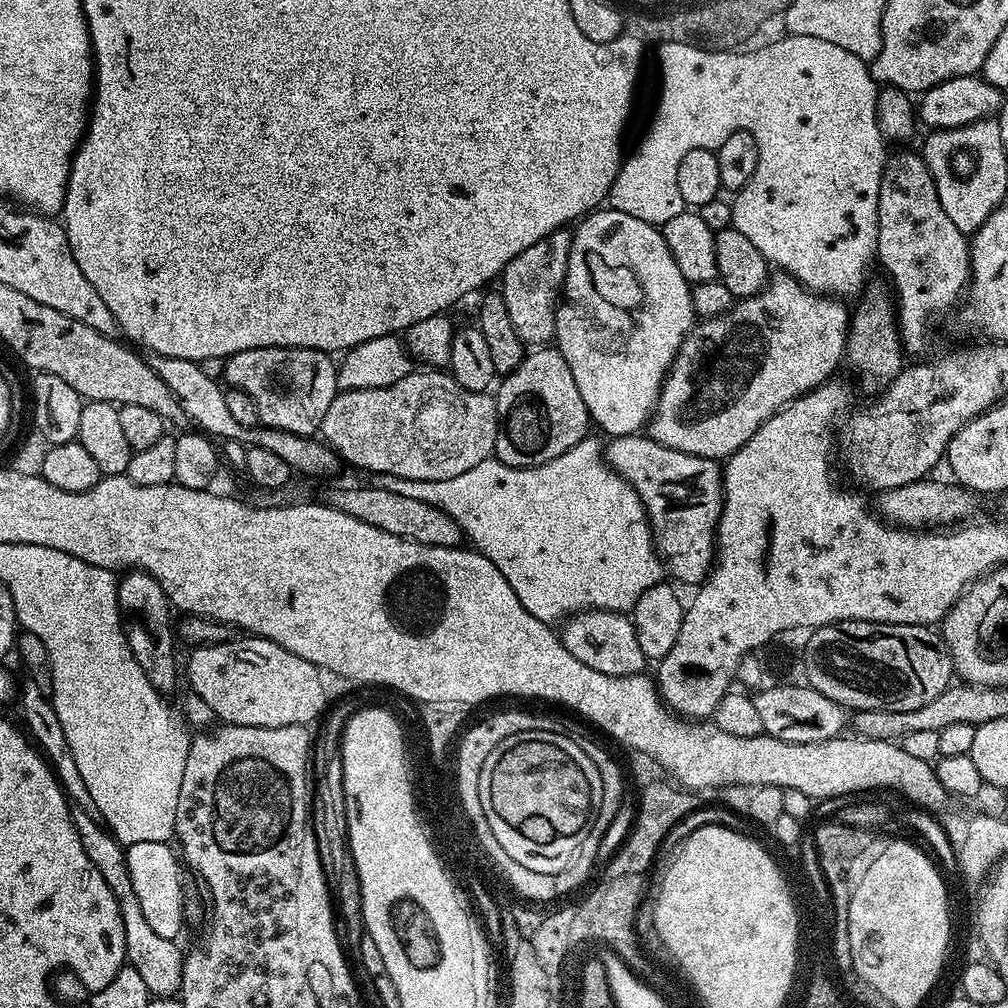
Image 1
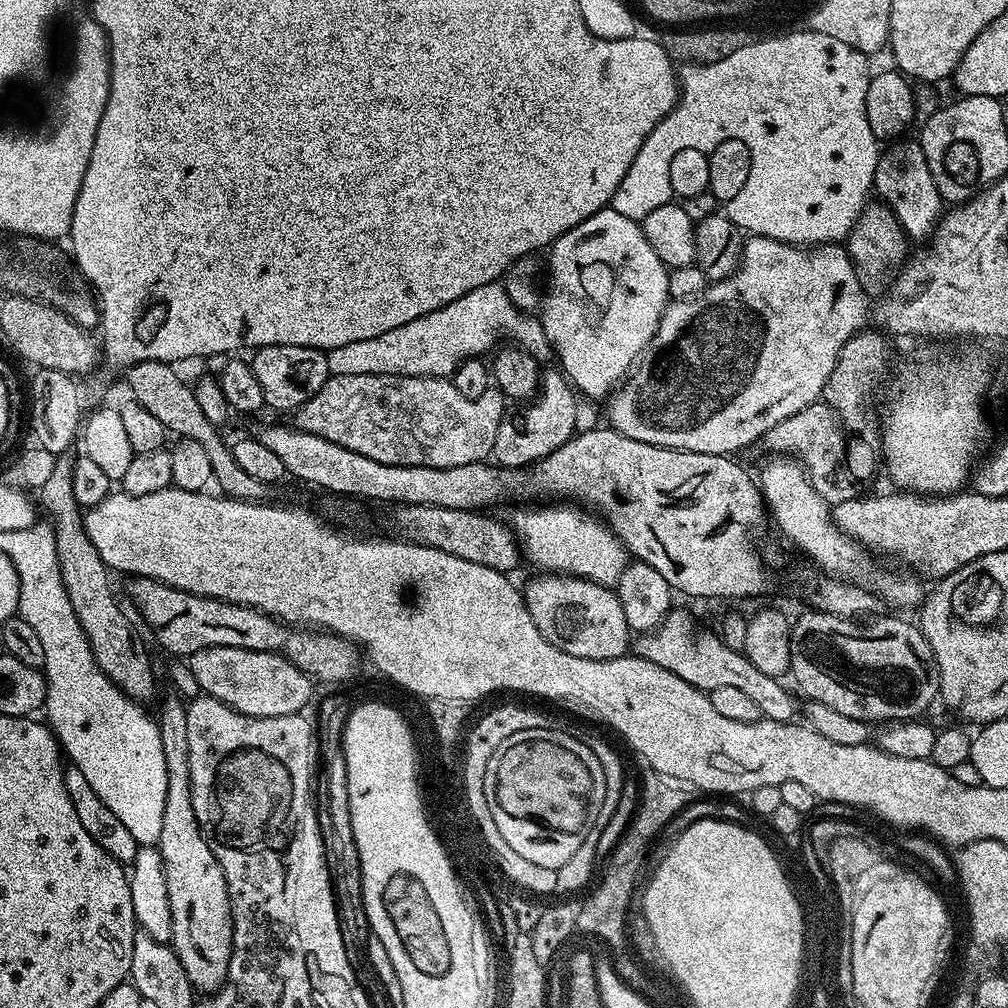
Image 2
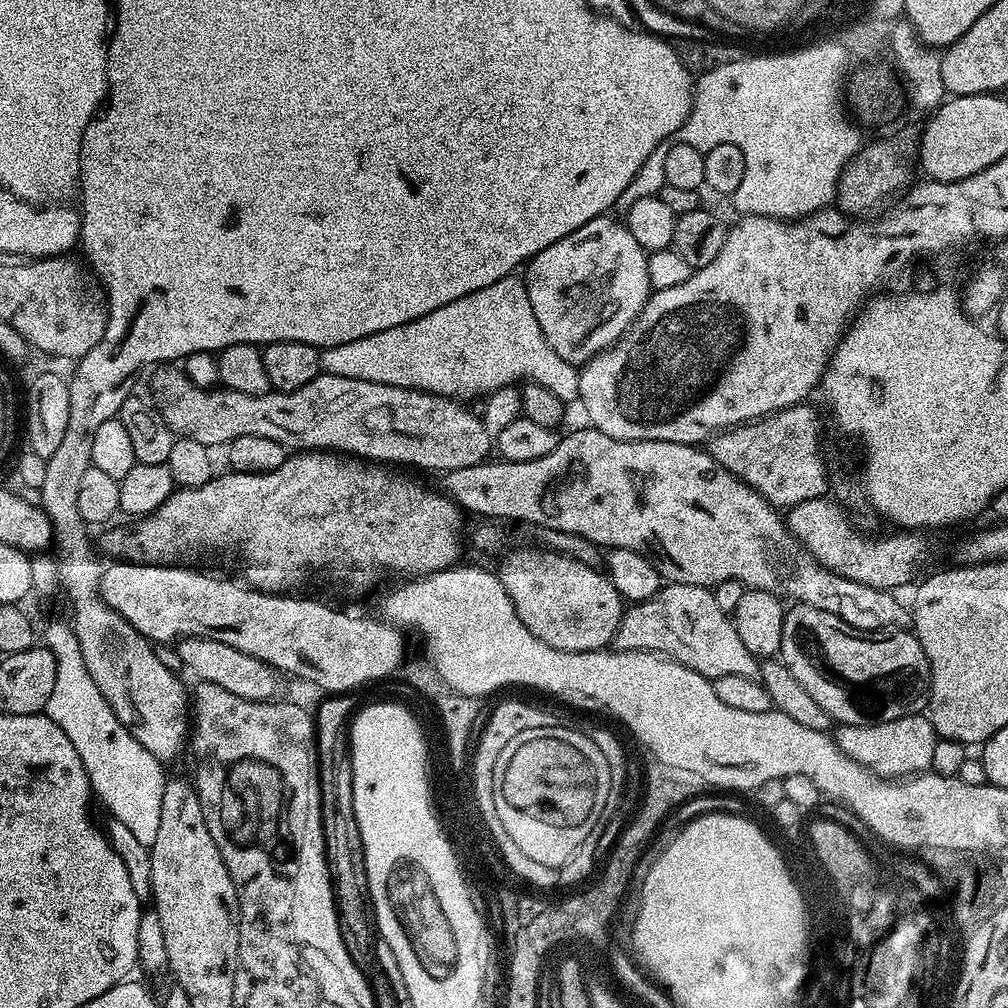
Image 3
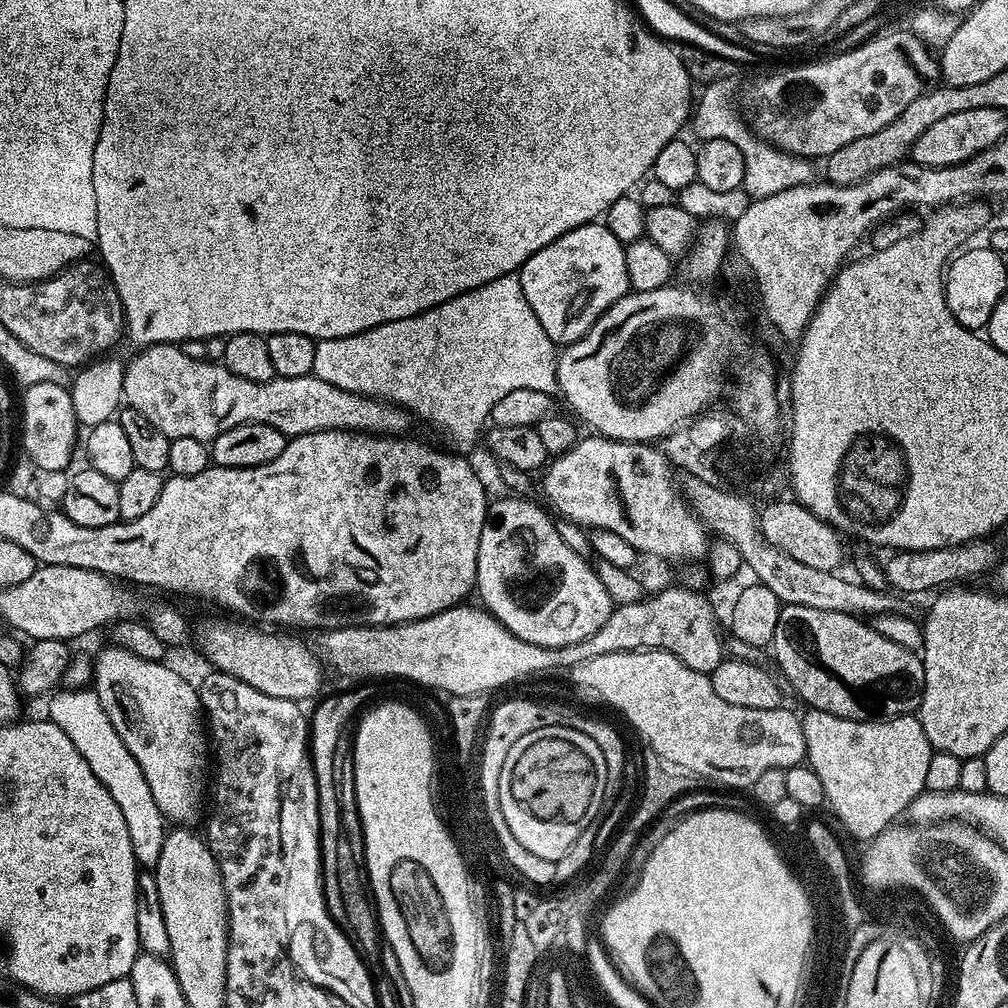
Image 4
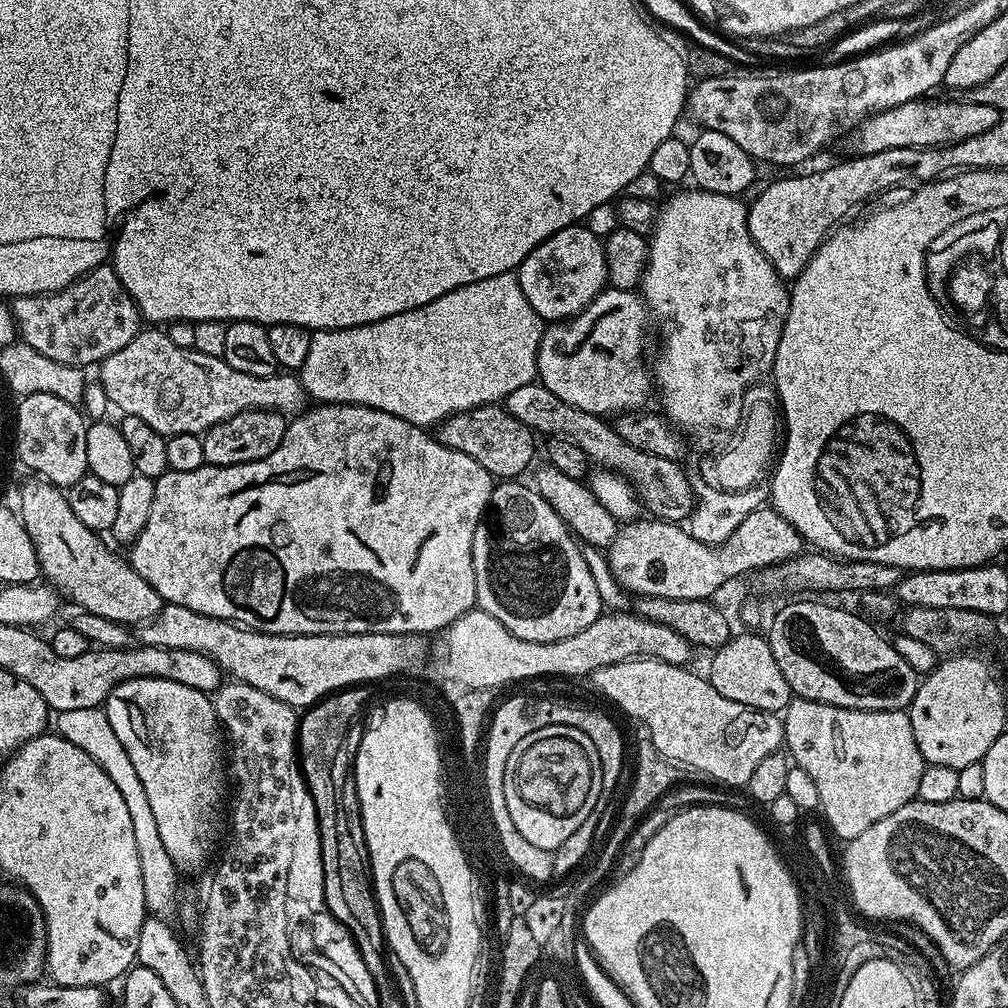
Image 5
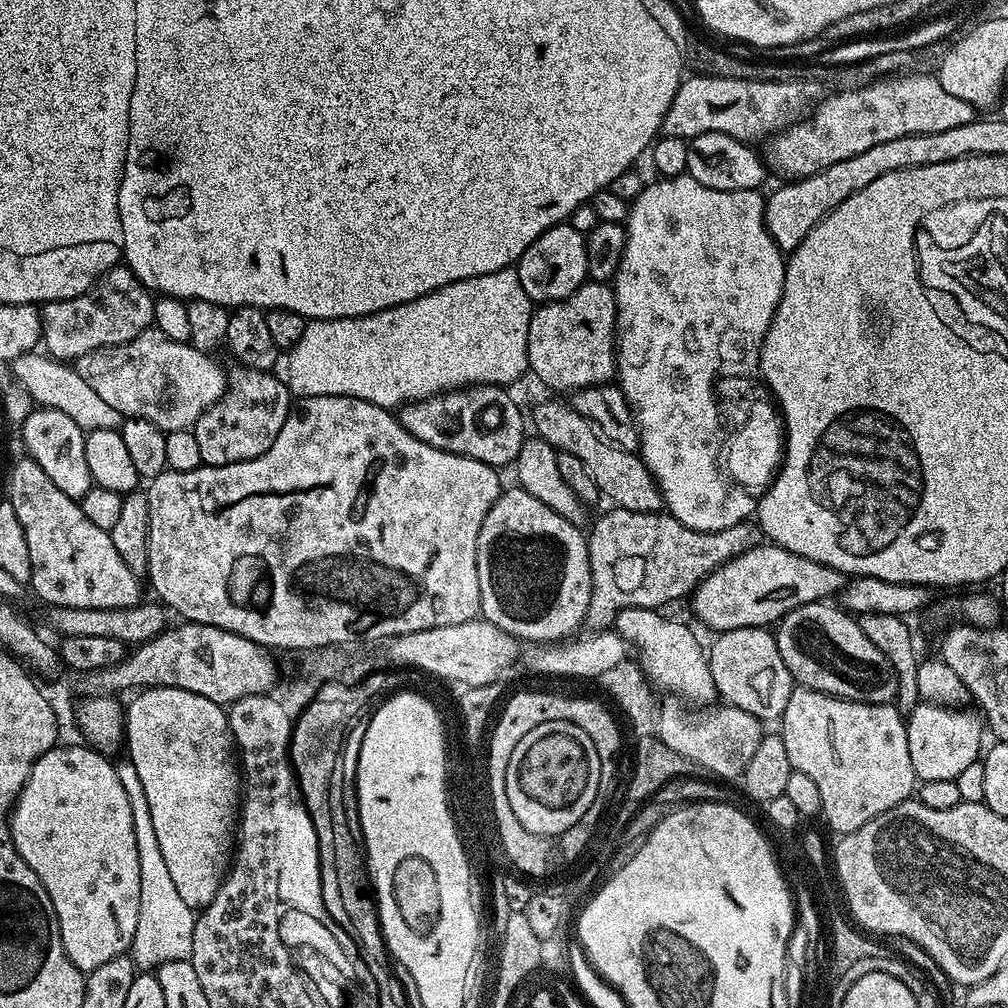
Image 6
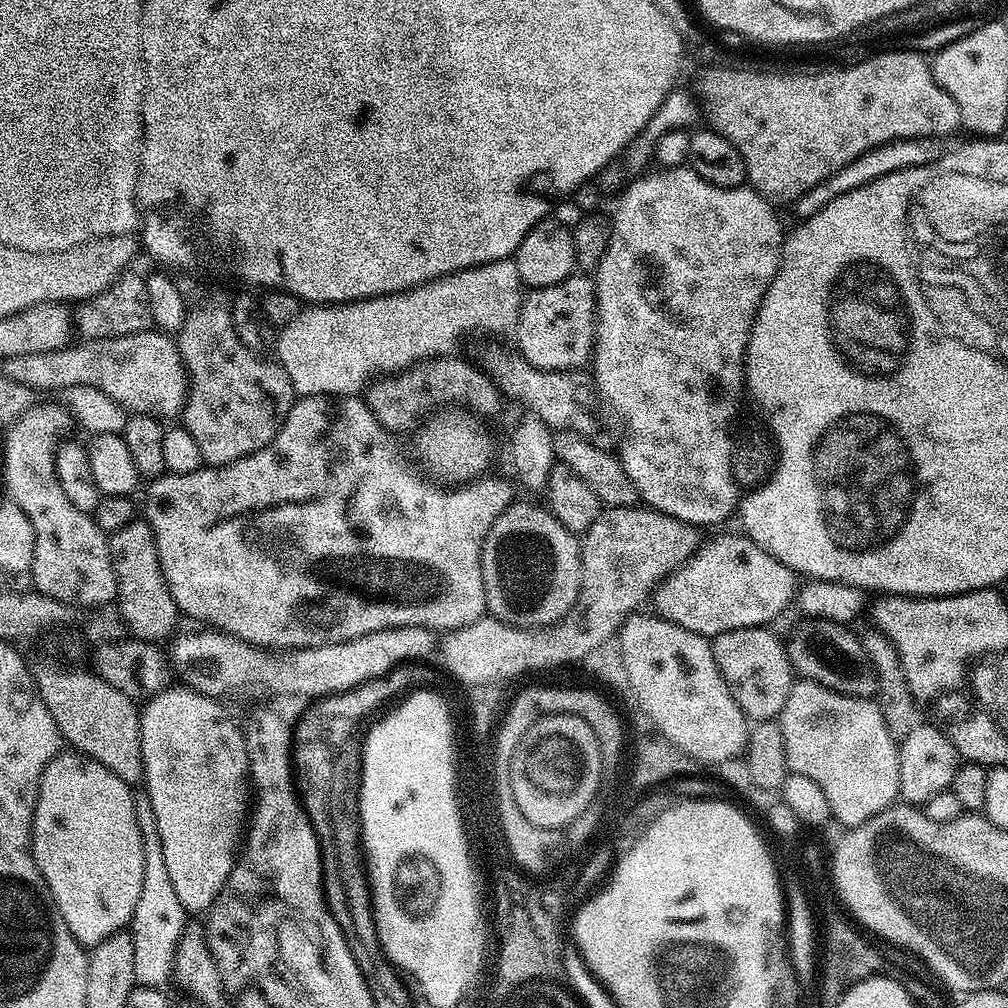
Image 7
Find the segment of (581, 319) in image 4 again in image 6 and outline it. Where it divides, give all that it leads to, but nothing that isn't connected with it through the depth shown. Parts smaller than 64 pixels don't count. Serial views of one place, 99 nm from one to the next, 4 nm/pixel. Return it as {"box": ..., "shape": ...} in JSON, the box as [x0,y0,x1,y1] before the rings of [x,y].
{"box":[514,222,588,304],"shape":[[[570,222],[555,224],[546,230],[537,240],[530,242],[514,267],[518,274],[518,282],[522,282],[522,290],[533,302],[549,304],[555,300],[564,300],[572,296],[588,280],[586,266],[585,233],[574,230]]]}

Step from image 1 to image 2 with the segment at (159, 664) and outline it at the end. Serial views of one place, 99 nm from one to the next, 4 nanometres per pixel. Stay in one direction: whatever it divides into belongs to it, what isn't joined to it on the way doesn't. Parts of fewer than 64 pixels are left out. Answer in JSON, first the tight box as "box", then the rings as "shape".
{"box":[158,698,232,992],"shape":[[[173,698],[160,708],[158,723],[162,738],[162,754],[166,754],[166,810],[162,812],[162,834],[159,850],[166,874],[166,895],[170,898],[172,923],[171,948],[195,991],[212,992],[227,981],[232,957],[232,907],[226,878],[214,850],[206,842],[194,812],[190,790],[190,746],[186,735],[186,704]]]}

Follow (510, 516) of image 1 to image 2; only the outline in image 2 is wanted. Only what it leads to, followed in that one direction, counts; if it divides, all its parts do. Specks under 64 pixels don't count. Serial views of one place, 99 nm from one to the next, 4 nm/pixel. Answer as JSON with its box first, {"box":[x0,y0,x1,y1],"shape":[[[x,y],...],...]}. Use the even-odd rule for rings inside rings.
{"box":[510,502,630,585],"shape":[[[564,502],[553,504],[556,504],[553,508],[524,506],[521,512],[514,513],[512,520],[510,519],[510,527],[516,533],[523,559],[529,560],[536,570],[544,574],[580,576],[583,580],[589,580],[595,584],[616,585],[624,573],[625,566],[630,563],[630,553],[622,541],[615,536],[603,519]],[[568,520],[577,520],[582,527],[589,528],[596,536],[590,537],[588,541],[576,540],[576,532],[568,528]],[[575,559],[584,560],[584,568],[576,564]]]}

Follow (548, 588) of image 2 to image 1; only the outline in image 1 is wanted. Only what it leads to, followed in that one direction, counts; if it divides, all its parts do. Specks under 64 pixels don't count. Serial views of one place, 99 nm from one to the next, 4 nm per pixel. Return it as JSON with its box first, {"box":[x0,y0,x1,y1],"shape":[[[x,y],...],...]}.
{"box":[562,612,646,676],"shape":[[[577,612],[563,621],[562,639],[564,648],[578,658],[590,670],[598,670],[611,676],[635,676],[643,673],[646,661],[642,646],[638,646],[638,634],[631,619],[622,612]]]}

